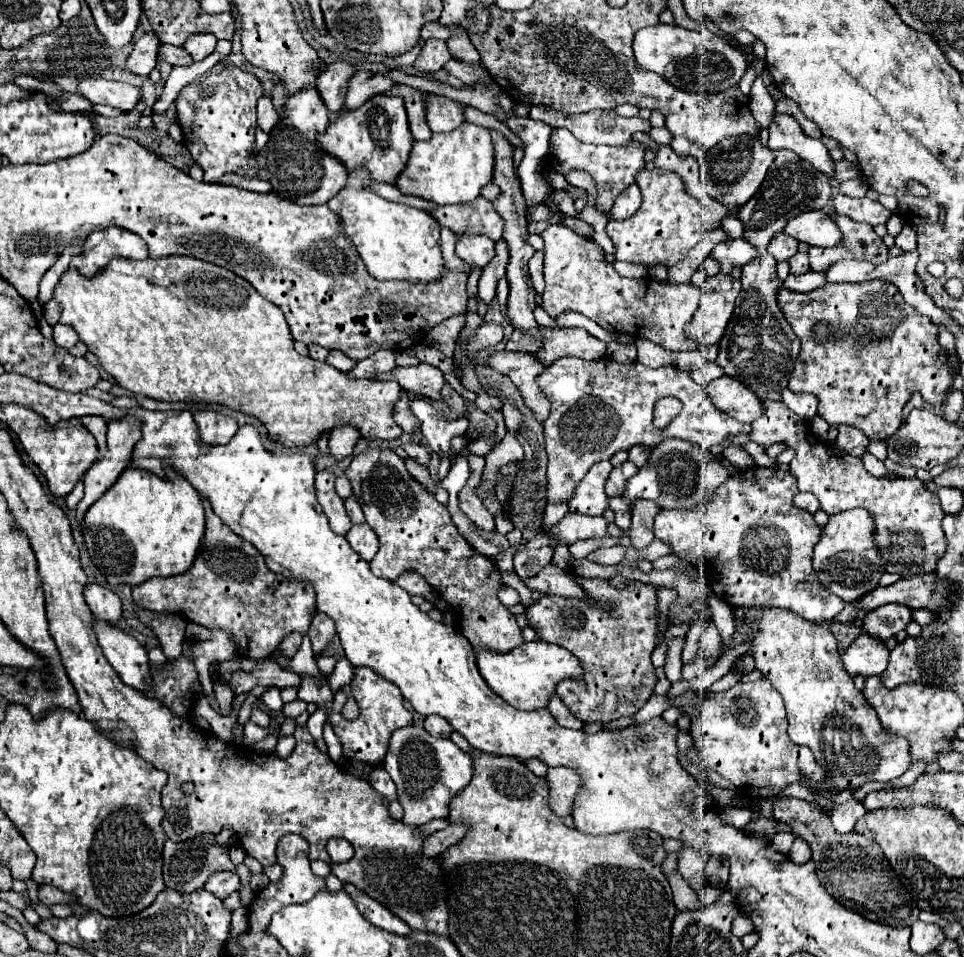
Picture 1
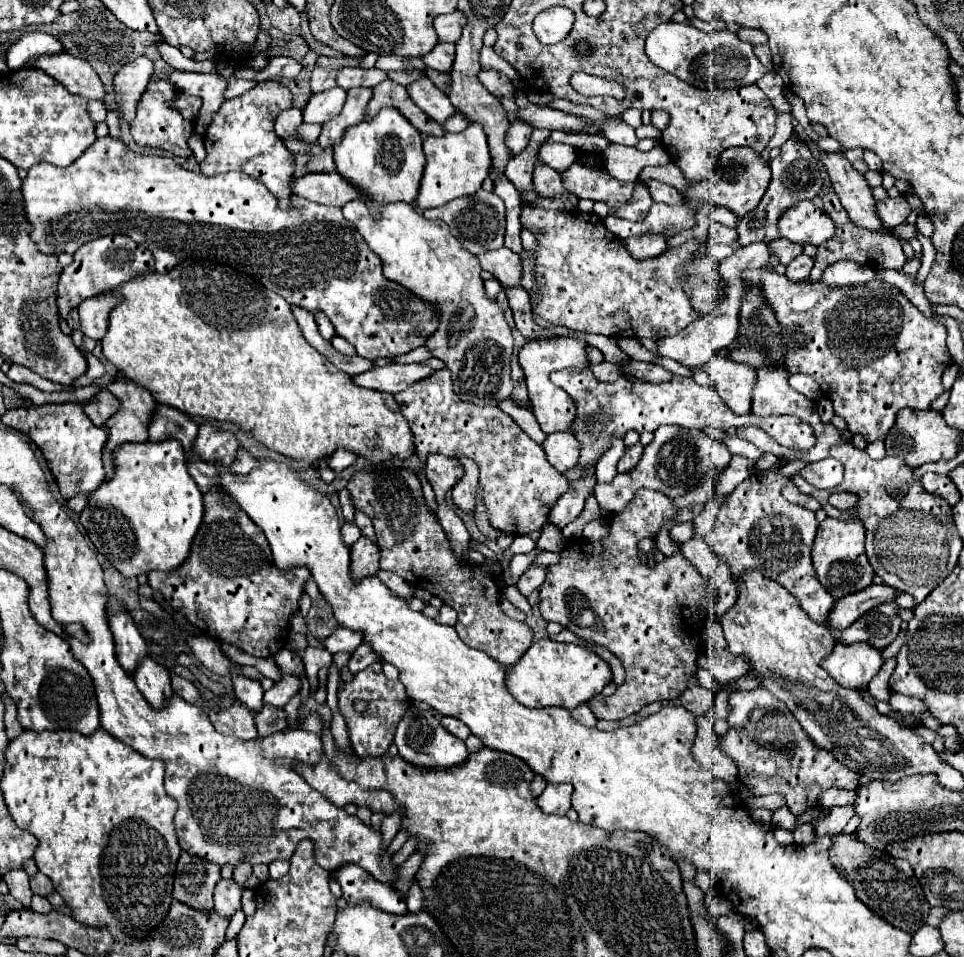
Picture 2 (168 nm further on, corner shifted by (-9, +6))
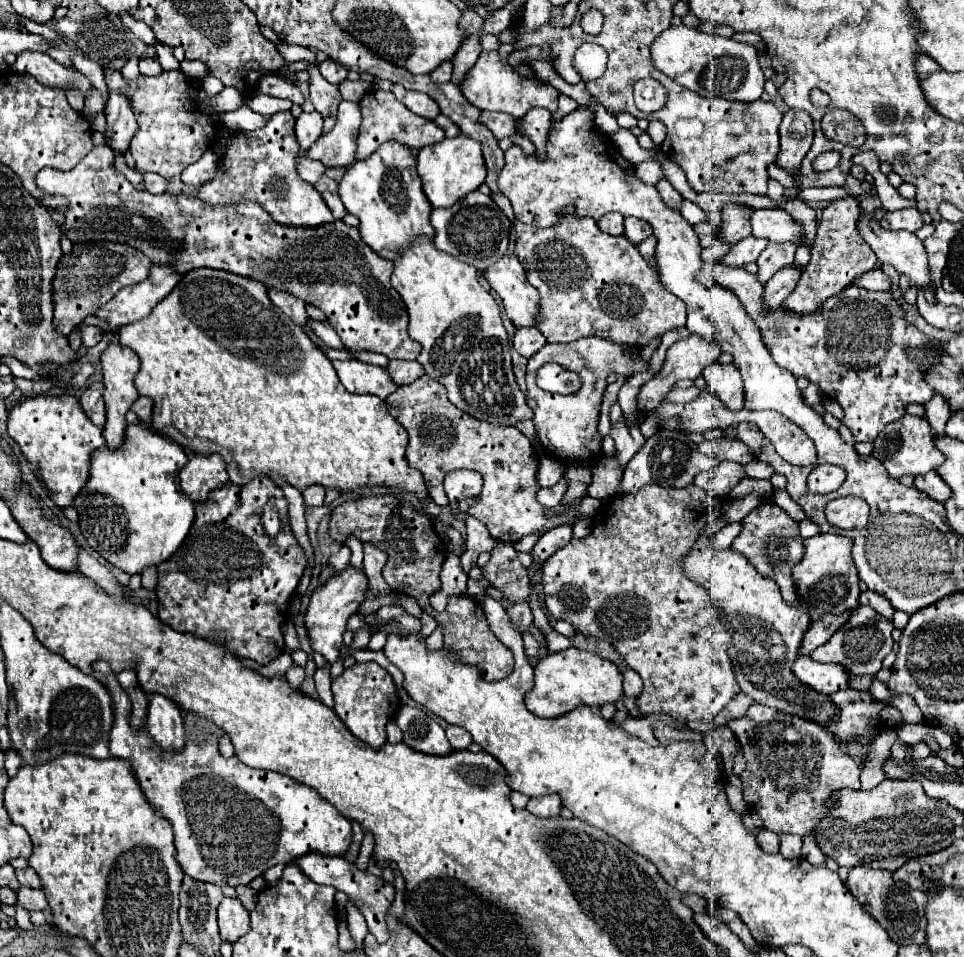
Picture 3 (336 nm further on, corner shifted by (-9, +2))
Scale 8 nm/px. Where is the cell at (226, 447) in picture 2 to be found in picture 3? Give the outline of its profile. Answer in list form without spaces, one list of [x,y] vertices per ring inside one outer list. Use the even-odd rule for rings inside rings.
[[[190,453],[186,467],[180,471],[180,487],[192,501],[208,499],[208,491],[224,485],[226,481],[226,461],[220,453]]]

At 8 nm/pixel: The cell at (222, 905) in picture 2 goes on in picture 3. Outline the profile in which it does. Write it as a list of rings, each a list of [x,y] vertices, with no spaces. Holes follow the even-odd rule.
[[[224,897],[220,907],[218,907],[218,925],[220,925],[220,935],[224,941],[232,941],[244,933],[248,933],[250,927],[250,917],[240,899],[236,897]]]

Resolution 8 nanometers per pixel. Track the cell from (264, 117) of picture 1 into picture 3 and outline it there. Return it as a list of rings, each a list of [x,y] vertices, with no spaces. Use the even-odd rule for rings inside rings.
[[[300,149],[300,155],[296,157],[298,175],[300,175],[304,181],[308,181],[310,185],[314,185],[314,183],[320,179],[320,175],[326,171],[326,167],[324,167],[320,161],[310,159],[306,153],[308,153],[306,149]]]

